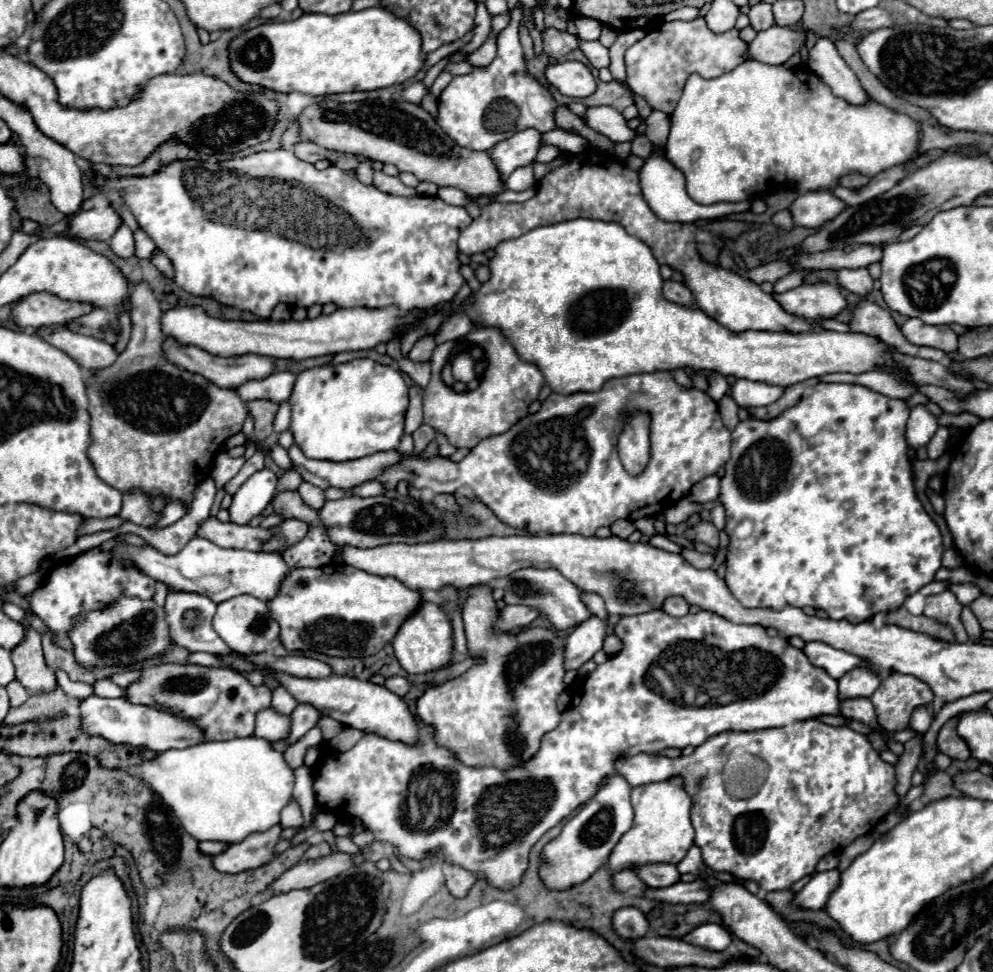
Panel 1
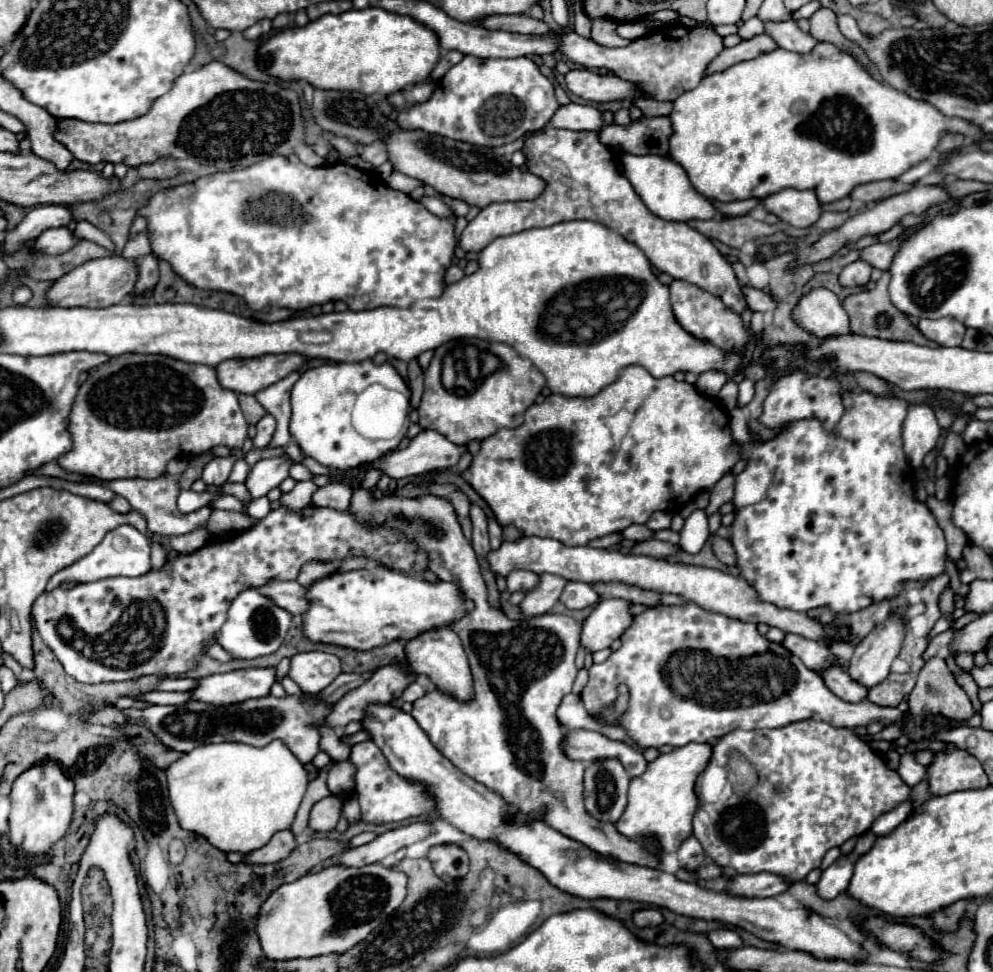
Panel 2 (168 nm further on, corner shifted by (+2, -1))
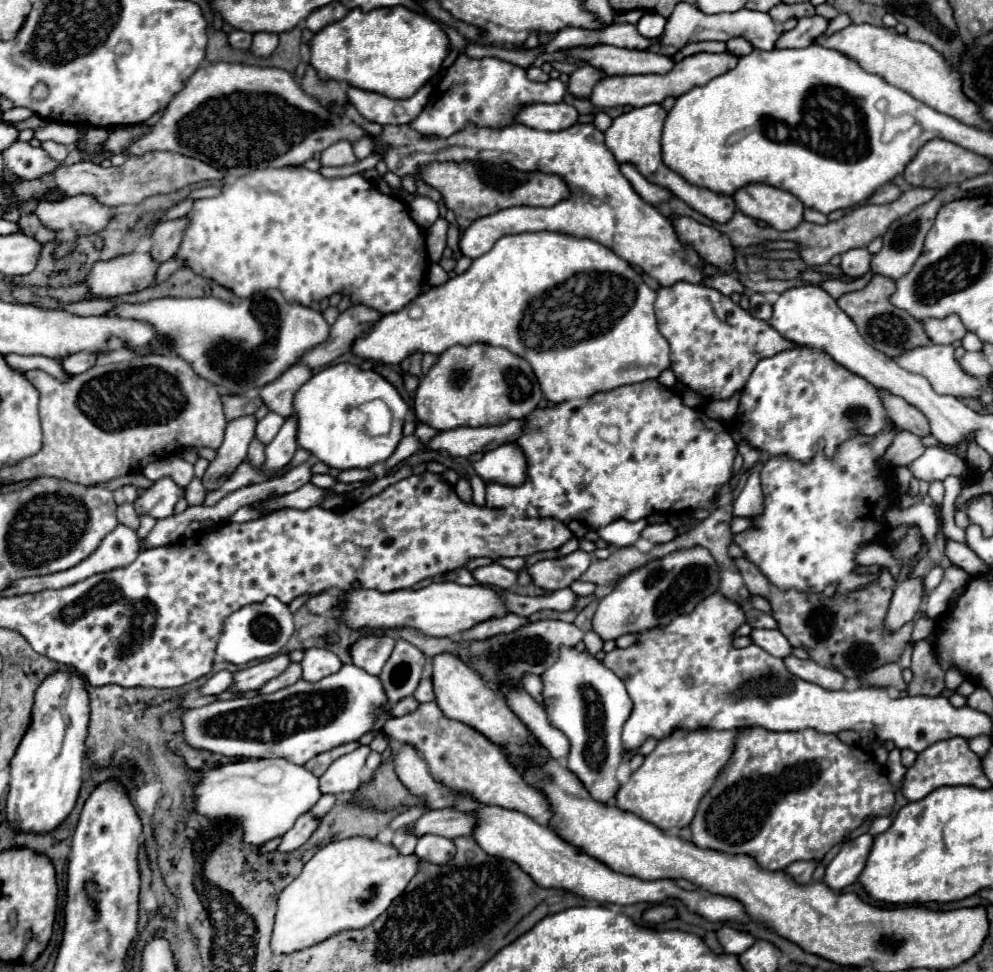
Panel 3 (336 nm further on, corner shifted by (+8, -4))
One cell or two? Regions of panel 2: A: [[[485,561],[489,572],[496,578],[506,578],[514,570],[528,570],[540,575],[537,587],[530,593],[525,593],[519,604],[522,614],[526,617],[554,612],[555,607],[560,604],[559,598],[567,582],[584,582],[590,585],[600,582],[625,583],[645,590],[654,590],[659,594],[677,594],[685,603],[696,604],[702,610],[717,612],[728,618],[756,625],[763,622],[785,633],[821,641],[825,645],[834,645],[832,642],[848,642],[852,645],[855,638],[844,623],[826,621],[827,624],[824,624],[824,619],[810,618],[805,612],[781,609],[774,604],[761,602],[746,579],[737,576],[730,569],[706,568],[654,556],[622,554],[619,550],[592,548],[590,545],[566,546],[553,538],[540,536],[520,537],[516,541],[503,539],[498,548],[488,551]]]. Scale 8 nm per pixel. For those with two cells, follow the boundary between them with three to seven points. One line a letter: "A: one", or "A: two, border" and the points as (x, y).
A: two, border (540, 575), (542, 573), (554, 573), (567, 581)

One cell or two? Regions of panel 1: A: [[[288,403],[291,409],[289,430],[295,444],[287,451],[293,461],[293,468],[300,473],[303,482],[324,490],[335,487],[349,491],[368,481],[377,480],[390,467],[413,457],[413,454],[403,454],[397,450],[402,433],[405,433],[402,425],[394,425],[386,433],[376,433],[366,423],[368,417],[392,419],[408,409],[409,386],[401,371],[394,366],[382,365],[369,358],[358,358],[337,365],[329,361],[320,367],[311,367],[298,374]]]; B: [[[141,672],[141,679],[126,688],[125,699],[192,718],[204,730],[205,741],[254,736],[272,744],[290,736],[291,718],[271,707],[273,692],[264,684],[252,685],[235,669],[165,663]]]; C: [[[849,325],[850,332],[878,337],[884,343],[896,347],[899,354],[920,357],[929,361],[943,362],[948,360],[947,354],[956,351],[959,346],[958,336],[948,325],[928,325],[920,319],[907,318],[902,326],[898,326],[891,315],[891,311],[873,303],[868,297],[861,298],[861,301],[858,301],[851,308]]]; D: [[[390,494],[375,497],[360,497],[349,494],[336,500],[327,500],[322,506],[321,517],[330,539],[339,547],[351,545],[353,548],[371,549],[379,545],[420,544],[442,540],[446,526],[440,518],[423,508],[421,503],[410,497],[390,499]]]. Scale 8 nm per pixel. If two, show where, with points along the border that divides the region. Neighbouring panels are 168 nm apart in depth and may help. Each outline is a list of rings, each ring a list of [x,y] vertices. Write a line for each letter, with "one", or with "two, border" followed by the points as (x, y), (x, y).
A: two, border (295, 443), (310, 458), (334, 461), (359, 458), (377, 451), (396, 450)
B: two, border (270, 707), (262, 708), (255, 715), (253, 735)
C: two, border (900, 326), (901, 332), (915, 344), (933, 346), (947, 353)
D: one

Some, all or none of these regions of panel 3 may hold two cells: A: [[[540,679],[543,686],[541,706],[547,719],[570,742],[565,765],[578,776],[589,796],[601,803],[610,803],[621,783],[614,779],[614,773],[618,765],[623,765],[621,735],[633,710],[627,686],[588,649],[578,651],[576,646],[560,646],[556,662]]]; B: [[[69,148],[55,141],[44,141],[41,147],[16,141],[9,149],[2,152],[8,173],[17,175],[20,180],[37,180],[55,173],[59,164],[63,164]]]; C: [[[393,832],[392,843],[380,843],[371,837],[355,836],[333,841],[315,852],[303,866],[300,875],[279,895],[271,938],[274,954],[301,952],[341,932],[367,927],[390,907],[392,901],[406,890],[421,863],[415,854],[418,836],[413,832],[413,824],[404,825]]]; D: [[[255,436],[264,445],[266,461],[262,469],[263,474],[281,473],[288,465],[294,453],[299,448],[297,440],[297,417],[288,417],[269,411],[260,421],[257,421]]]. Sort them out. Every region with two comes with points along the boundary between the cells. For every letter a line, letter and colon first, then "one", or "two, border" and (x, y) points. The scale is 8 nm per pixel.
A: one
B: two, border (40, 148), (50, 156), (59, 163)
C: two, border (391, 844), (402, 854), (414, 852)
D: two, border (285, 417), (271, 441), (266, 444)

